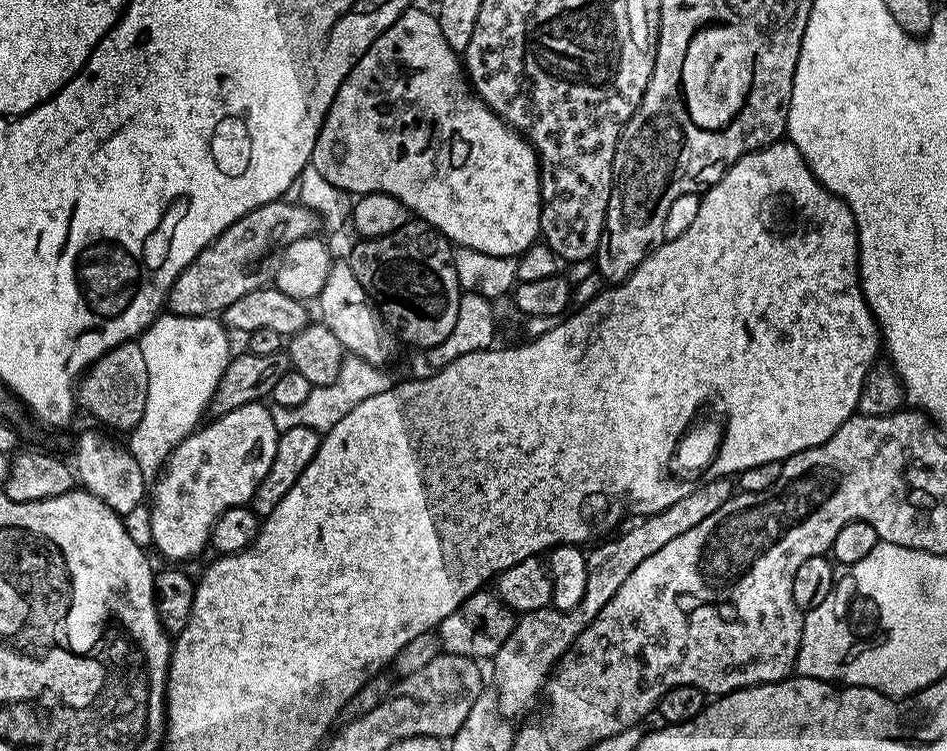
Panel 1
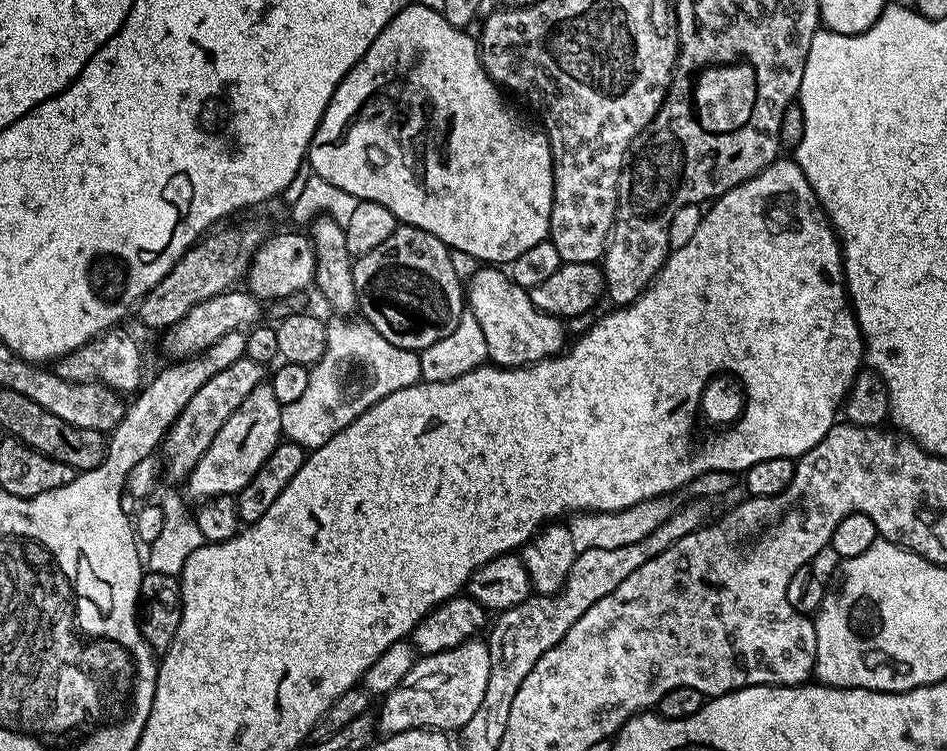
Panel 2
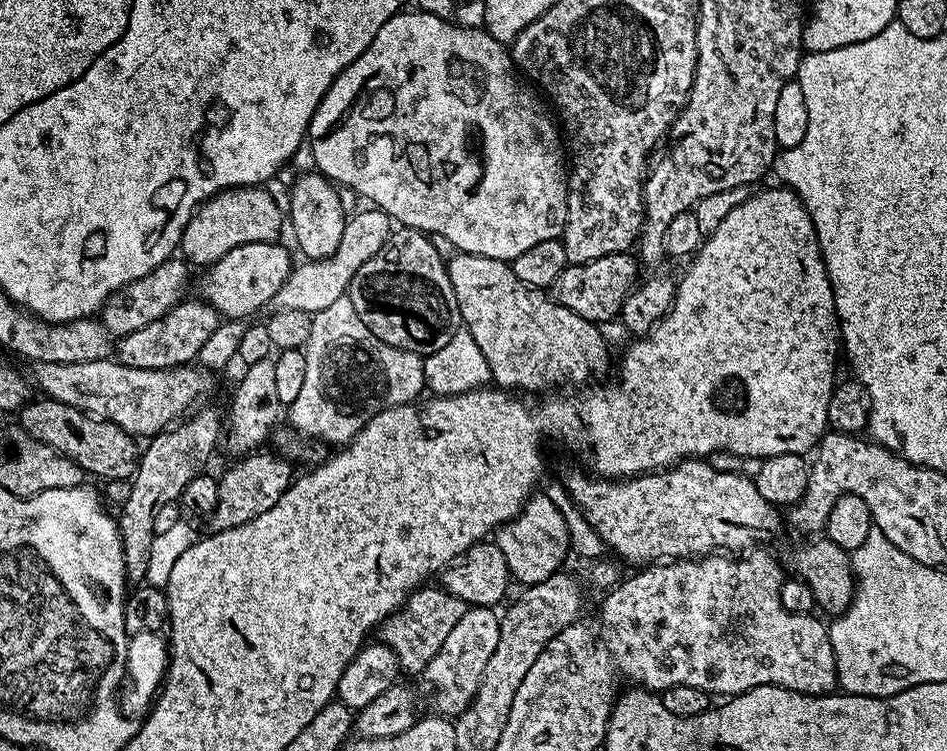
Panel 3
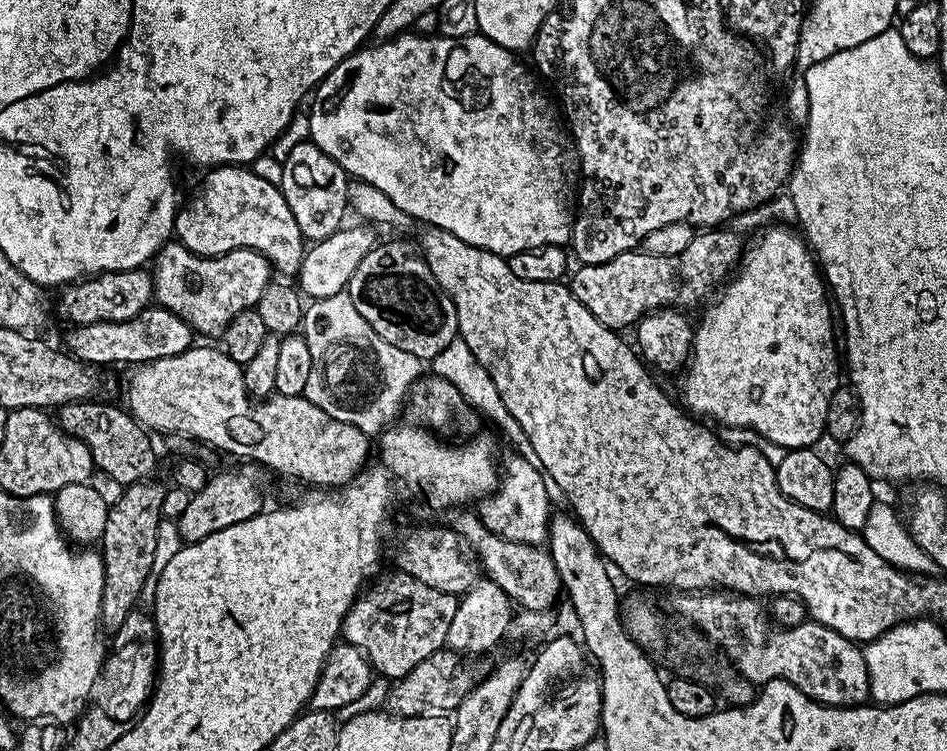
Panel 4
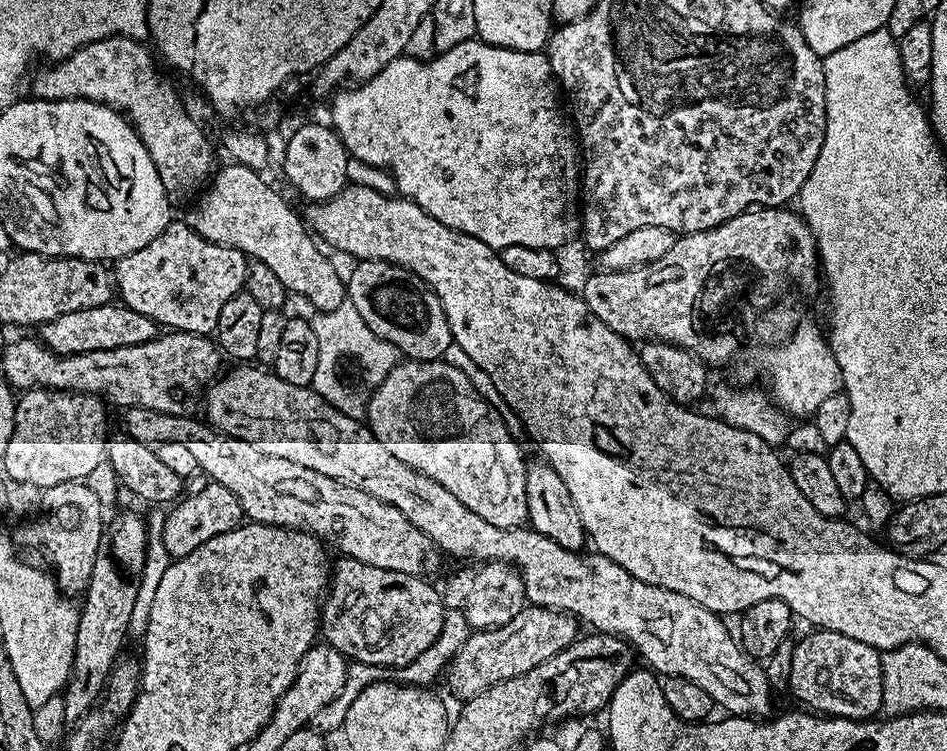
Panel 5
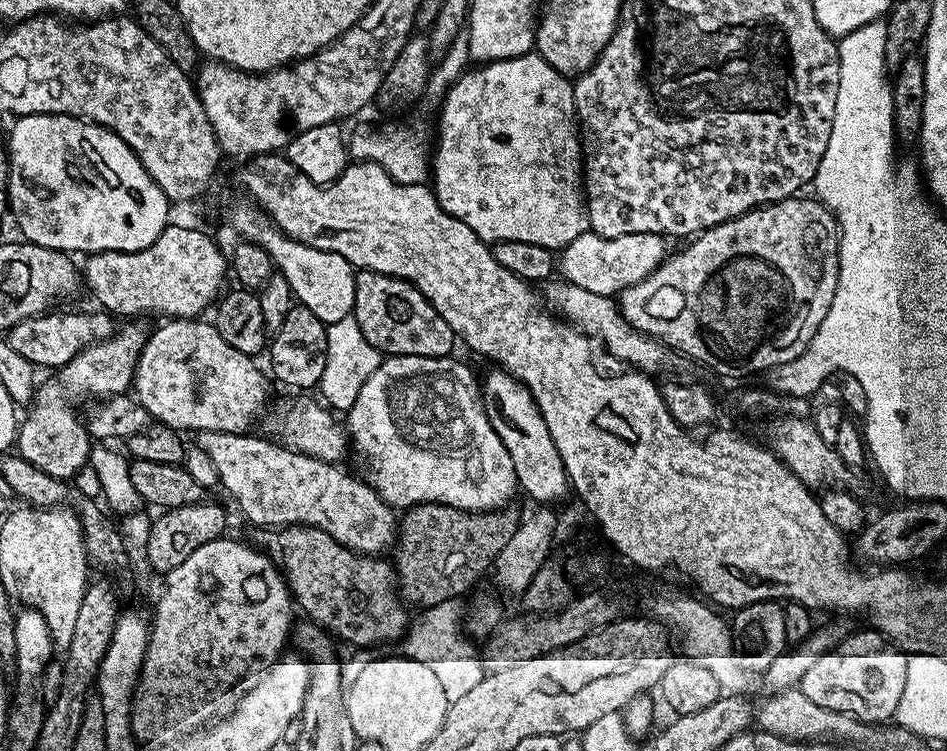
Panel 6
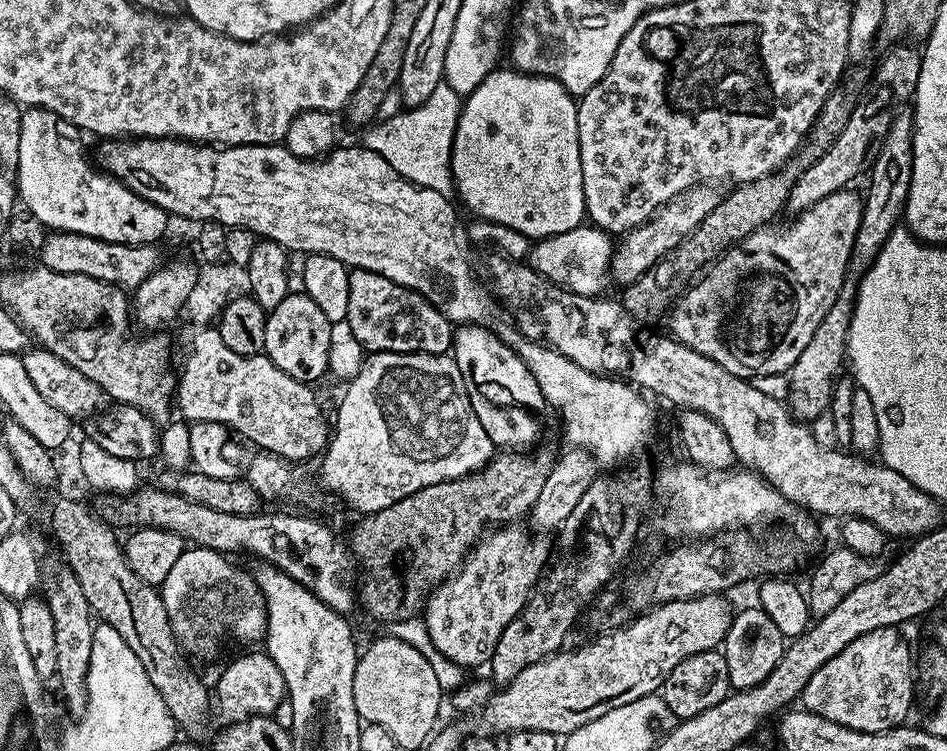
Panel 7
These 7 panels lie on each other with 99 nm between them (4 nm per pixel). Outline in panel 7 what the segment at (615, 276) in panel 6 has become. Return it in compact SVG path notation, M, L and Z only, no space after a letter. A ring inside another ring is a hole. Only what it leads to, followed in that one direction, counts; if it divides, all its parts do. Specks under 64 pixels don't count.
M581 226L566 230L566 234L554 234L533 243L530 253L532 268L554 282L559 288L568 288L583 296L599 297L610 279L609 268L614 251L613 237L603 228Z

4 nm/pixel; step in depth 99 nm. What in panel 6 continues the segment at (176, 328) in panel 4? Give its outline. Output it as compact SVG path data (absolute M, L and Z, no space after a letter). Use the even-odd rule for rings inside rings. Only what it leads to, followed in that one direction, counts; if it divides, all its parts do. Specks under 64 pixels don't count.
M103 310L96 312L56 312L49 311L43 316L31 316L8 329L6 338L14 351L22 354L37 369L55 370L71 362L84 348L109 340L118 324L109 313Z

